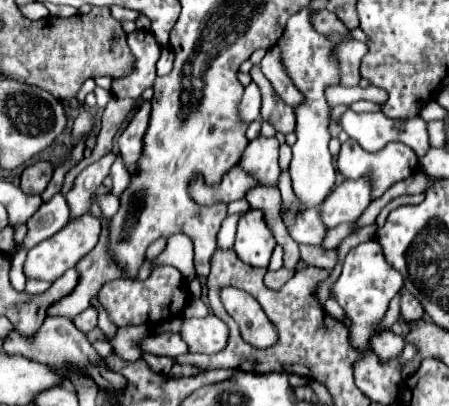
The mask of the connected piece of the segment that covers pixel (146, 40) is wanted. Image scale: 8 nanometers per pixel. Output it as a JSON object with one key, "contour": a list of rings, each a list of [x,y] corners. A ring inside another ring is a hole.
{"contour":[[[134,30],[128,34],[128,46],[136,58],[136,70],[128,78],[112,82],[112,94],[116,98],[140,98],[146,88],[154,84],[156,62],[160,58],[160,46],[148,30]]]}

